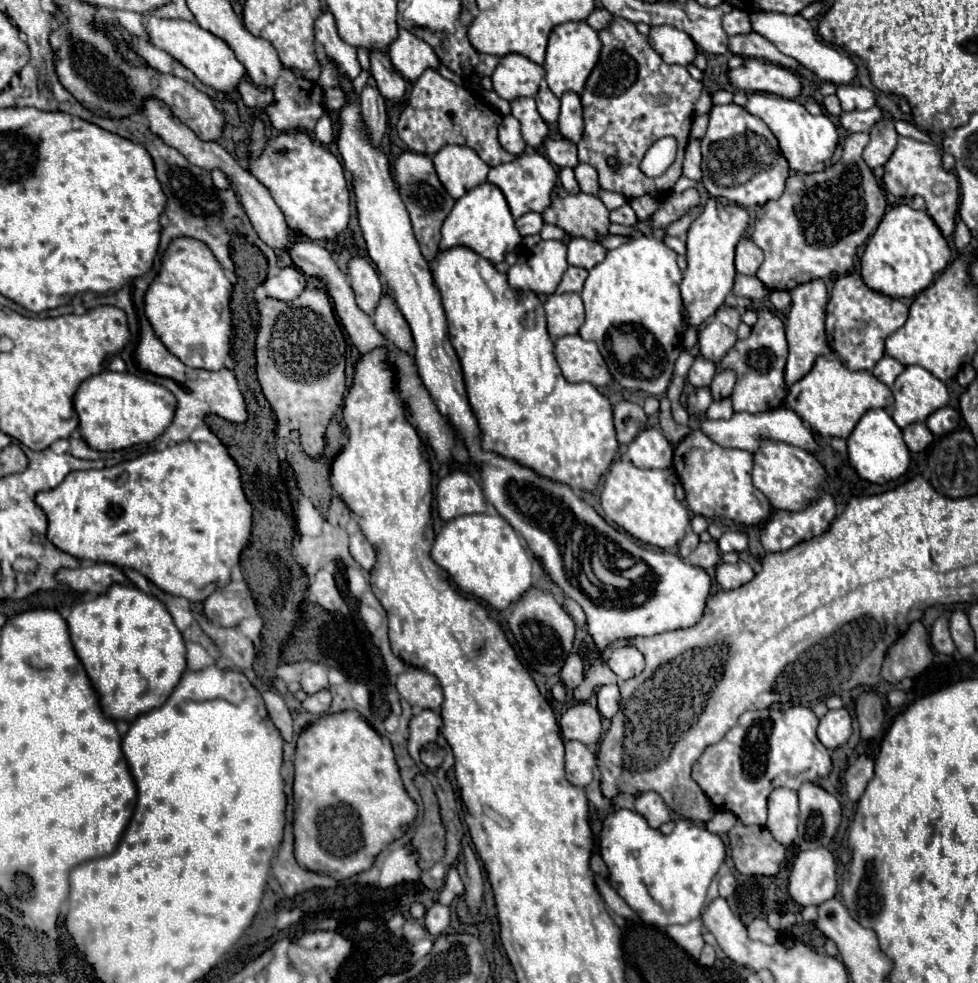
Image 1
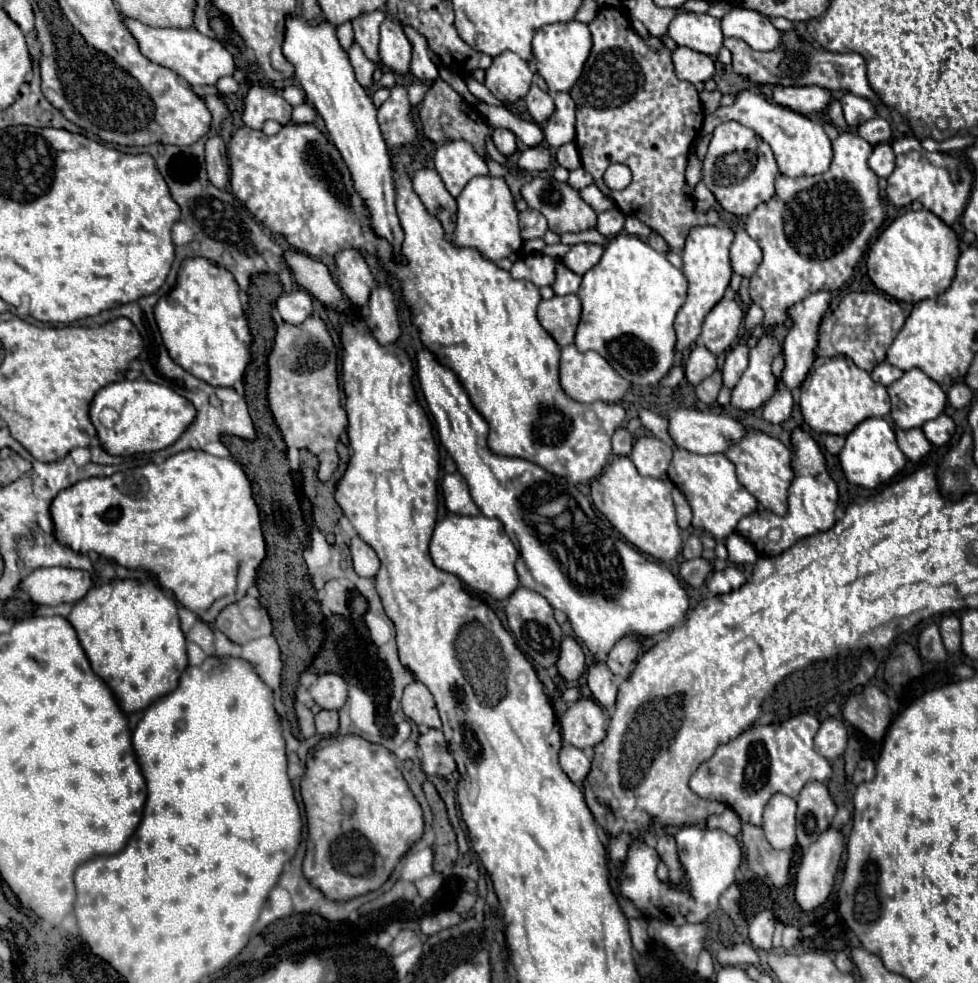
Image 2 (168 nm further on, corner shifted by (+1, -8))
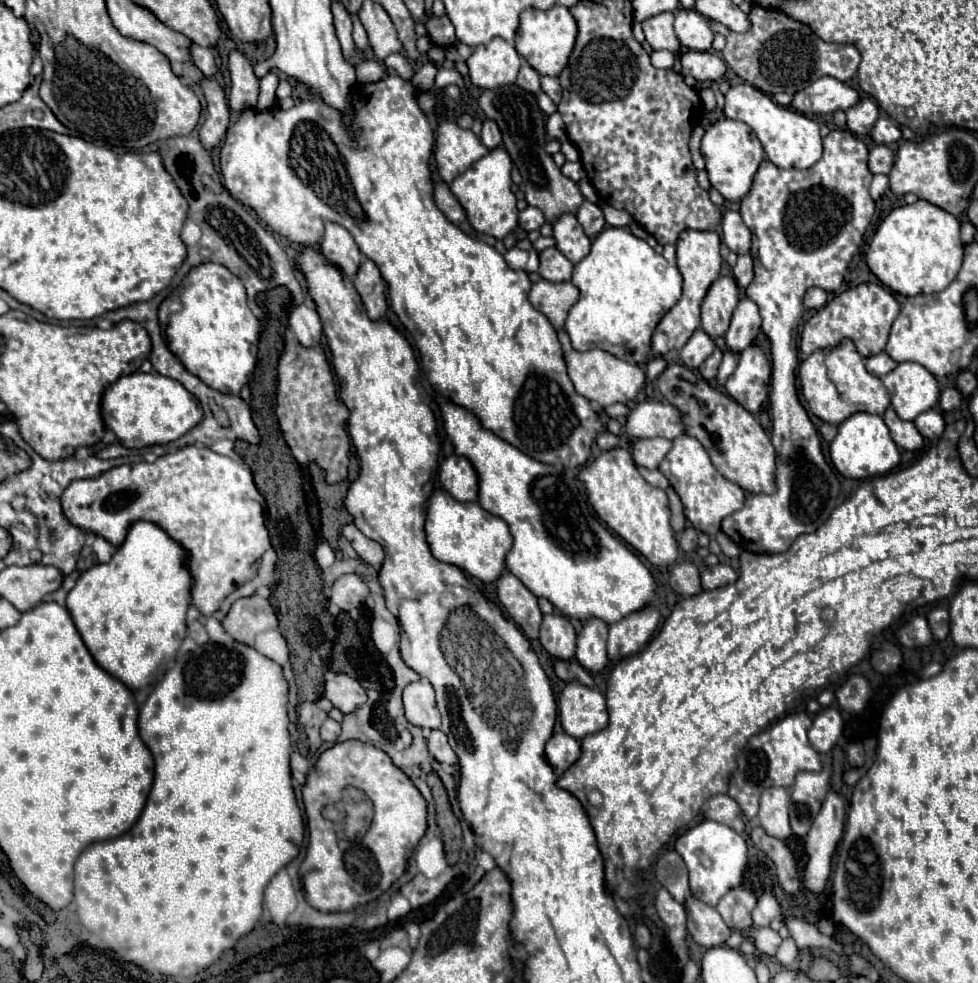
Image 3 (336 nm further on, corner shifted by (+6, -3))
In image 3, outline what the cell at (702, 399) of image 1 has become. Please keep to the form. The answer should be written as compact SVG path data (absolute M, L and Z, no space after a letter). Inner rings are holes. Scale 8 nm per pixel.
M716 348L716 350L714 350L714 352L704 360L704 364L698 368L700 376L702 376L704 380L712 382L712 380L714 380L714 376L716 376L716 372L718 372L720 362L722 362L722 350L720 350L720 348Z

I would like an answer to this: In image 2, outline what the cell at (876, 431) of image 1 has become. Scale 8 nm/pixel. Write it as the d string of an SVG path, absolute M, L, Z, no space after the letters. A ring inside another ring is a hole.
M865 419L847 435L843 449L839 451L839 463L849 483L875 489L891 481L905 467L905 455L897 447L893 427L885 419Z

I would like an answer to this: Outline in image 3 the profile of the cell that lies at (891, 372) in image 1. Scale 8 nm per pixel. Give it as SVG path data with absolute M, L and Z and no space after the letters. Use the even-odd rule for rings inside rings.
M880 352L880 354L876 354L876 356L868 356L868 358L866 358L866 370L868 370L870 374L878 376L878 378L882 378L882 376L888 374L888 372L892 372L896 366L898 366L898 364L896 364L886 352Z

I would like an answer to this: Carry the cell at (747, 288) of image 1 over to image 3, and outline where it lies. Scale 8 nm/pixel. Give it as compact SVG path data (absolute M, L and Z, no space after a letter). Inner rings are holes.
M748 254L740 256L732 272L734 272L734 278L736 278L738 286L746 288L752 282L752 276L754 276L754 272L752 272L752 258Z

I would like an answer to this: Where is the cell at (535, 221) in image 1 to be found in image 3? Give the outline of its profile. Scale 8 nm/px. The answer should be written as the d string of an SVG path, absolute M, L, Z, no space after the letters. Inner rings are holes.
M526 206L526 208L520 212L520 216L518 216L518 226L520 226L522 230L526 230L526 232L530 232L530 230L540 230L542 224L544 224L544 214L542 214L538 208L534 208L534 206Z

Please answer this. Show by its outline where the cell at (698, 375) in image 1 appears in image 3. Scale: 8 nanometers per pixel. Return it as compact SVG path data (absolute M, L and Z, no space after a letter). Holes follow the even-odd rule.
M696 330L692 334L692 338L686 342L686 346L680 352L680 358L684 362L684 366L688 366L690 370L696 370L714 350L714 342L710 340L710 336L704 330Z

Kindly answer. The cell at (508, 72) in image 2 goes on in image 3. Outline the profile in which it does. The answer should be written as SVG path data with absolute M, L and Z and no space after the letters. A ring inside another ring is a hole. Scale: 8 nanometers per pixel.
M494 38L488 44L474 48L468 58L470 80L478 88L500 88L502 84L514 84L522 58L512 42Z

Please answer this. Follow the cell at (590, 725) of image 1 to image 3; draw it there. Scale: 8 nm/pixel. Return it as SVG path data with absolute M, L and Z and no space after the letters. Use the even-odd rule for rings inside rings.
M578 682L566 684L566 688L562 690L560 700L558 700L558 712L560 712L560 724L562 724L564 732L576 740L580 740L588 734L600 732L608 724L608 712L606 712L604 696L596 688L586 688Z

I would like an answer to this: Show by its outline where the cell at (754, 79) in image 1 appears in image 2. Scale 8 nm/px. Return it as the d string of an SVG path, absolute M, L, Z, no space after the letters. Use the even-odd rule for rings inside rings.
M773 87L773 101L801 115L823 111L831 103L831 91L823 87Z

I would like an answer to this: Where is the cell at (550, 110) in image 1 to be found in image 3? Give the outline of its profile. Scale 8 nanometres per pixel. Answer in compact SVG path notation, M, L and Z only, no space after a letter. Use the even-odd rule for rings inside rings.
M524 60L516 84L518 84L520 88L526 88L526 92L534 92L534 94L538 94L538 92L540 92L540 74L538 74L538 72Z

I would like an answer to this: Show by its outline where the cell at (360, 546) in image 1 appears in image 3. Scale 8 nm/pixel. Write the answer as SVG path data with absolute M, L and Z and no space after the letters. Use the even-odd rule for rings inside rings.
M346 524L342 528L342 536L352 544L352 548L358 552L358 556L370 564L370 566L380 566L384 560L382 546L370 538L366 538L354 524Z

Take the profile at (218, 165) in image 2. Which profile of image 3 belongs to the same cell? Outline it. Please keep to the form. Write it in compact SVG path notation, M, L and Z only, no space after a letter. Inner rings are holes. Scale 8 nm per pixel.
M214 78L202 80L202 90L208 102L208 114L200 128L200 142L210 152L218 146L218 142L224 138L228 124L230 124L230 108L226 104L224 90Z

